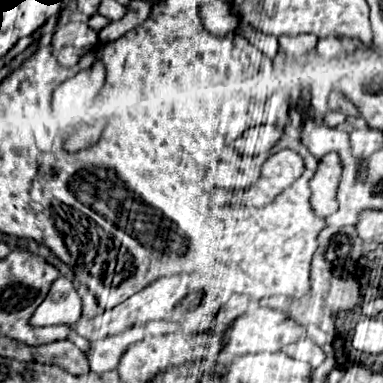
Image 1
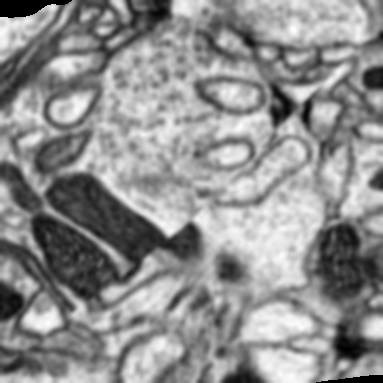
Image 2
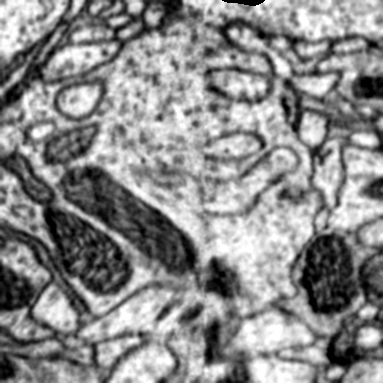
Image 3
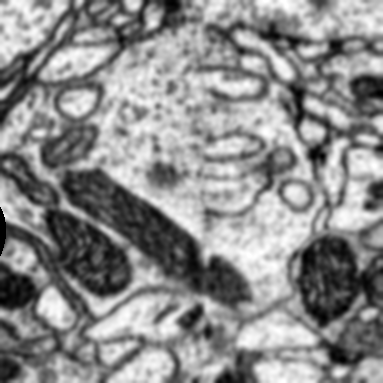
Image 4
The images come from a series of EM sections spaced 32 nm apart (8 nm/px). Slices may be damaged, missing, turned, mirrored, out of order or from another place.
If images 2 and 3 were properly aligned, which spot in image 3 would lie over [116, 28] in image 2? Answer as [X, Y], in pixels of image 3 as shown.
[126, 19]

